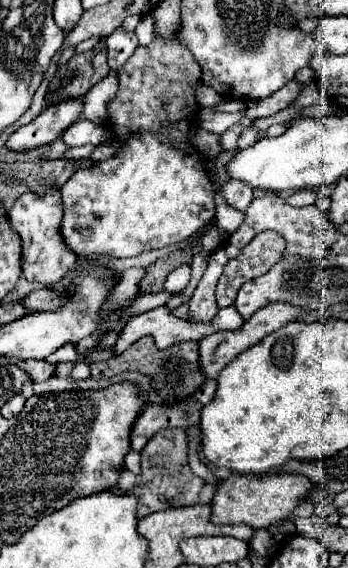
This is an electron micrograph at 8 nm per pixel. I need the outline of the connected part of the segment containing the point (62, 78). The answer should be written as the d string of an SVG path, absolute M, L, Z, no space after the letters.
M105 39L85 55L73 55L65 65L55 69L49 81L47 93L47 105L57 103L59 99L71 99L71 97L83 97L97 81L101 81L107 75L107 55L105 55Z

